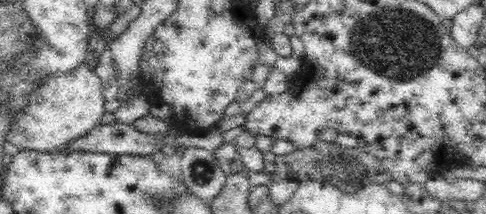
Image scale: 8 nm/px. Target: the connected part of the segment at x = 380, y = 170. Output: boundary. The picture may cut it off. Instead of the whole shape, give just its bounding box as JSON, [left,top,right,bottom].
[270,139,391,193]

